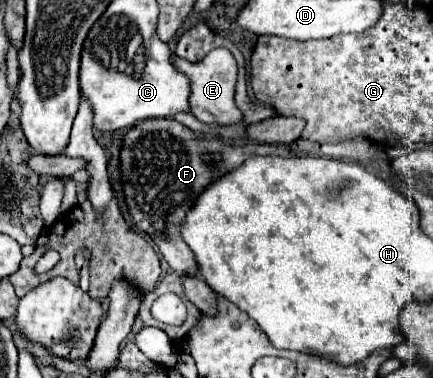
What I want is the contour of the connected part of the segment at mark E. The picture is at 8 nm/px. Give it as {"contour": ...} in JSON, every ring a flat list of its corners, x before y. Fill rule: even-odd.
{"contour":[[226,48,212,50,202,62,196,62,196,64,190,64,190,62,174,56,174,64,178,66,180,72,184,72,190,78,192,114,200,122,230,126,230,124,238,124,238,122,244,120,242,112,234,104,234,86,236,86,236,70,238,68,236,68,236,62,232,58,232,54]]}

